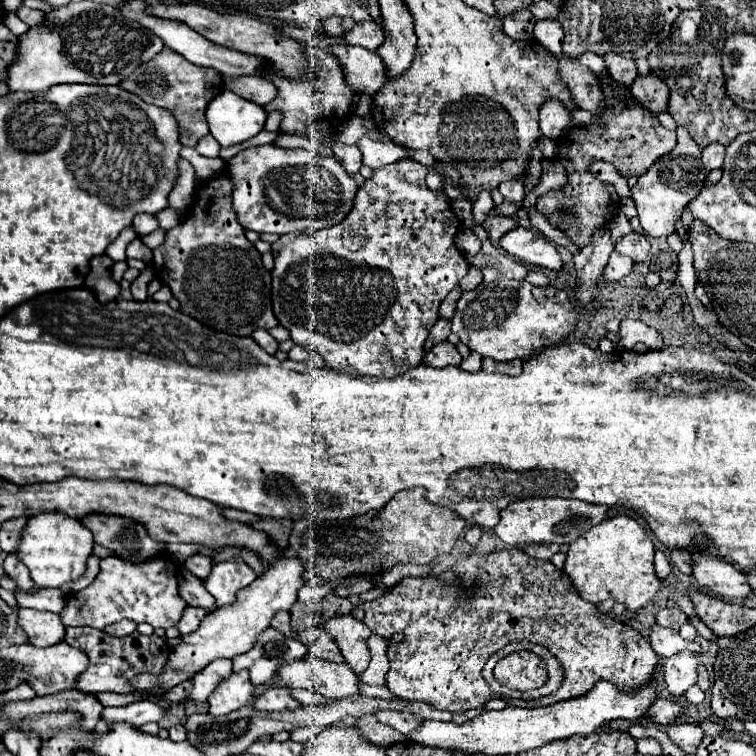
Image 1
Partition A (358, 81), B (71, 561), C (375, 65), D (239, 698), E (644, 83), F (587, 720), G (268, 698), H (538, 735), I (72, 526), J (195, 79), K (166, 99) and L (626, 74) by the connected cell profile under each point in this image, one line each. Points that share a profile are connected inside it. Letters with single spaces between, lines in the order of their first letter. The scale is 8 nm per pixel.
A C
B I
D
E
F H
G
J K
L

